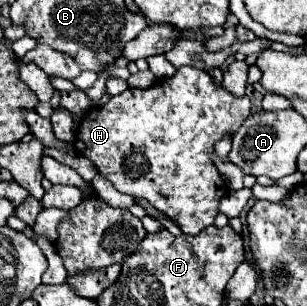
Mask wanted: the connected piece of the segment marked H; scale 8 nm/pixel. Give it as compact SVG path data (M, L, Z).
M185 66L177 68L173 78L159 80L147 90L127 88L103 106L91 108L79 124L75 150L89 158L99 176L109 180L119 192L147 200L151 206L173 218L185 234L199 234L213 224L219 200L229 192L227 182L211 160L213 148L227 134L235 134L249 116L251 100L247 96L235 96L221 82L215 82L209 72Z

